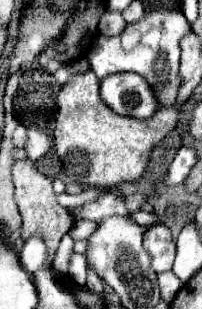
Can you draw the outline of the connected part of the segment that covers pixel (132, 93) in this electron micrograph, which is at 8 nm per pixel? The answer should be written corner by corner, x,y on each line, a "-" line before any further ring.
134,72
108,74
100,80
100,96
116,114
132,118
152,118
158,108
156,94
148,82

